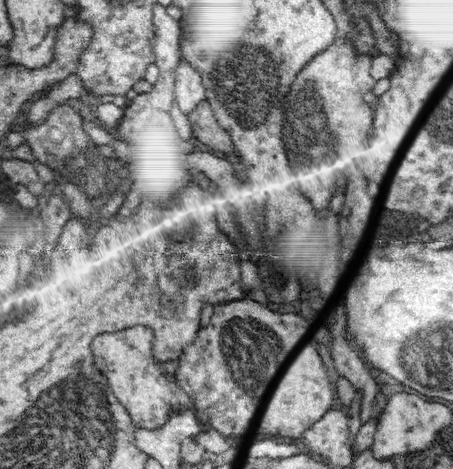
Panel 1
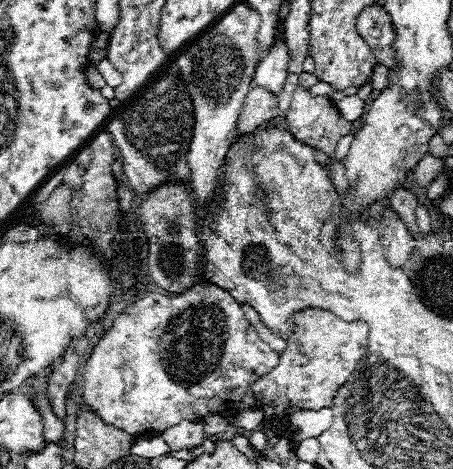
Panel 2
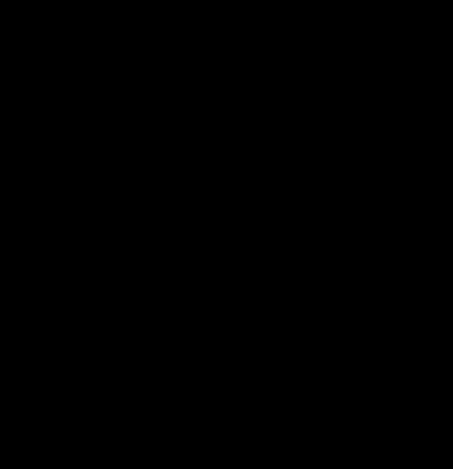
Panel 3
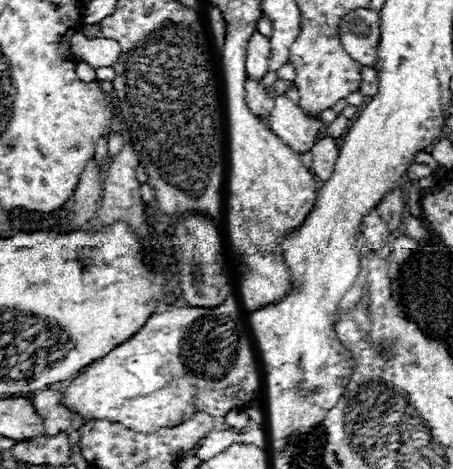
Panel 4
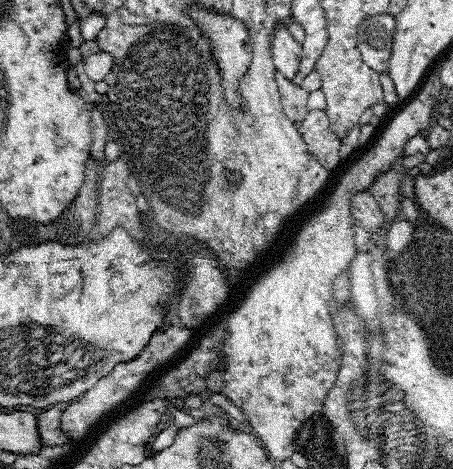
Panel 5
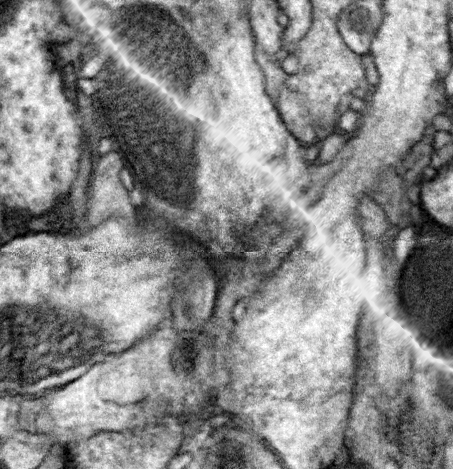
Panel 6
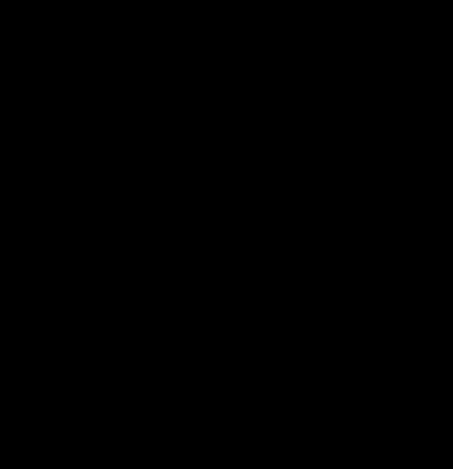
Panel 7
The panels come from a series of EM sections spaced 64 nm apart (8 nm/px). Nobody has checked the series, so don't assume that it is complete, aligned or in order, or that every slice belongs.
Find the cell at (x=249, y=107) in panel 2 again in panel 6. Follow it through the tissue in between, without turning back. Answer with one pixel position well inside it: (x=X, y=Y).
(x=274, y=75)

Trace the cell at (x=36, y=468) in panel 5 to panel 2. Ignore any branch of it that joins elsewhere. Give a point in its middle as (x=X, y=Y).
(x=48, y=464)

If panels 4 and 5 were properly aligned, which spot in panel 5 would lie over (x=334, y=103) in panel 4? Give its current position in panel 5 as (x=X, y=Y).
(x=360, y=113)

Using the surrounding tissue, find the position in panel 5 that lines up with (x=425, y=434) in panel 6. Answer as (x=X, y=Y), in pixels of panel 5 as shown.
(x=406, y=416)

